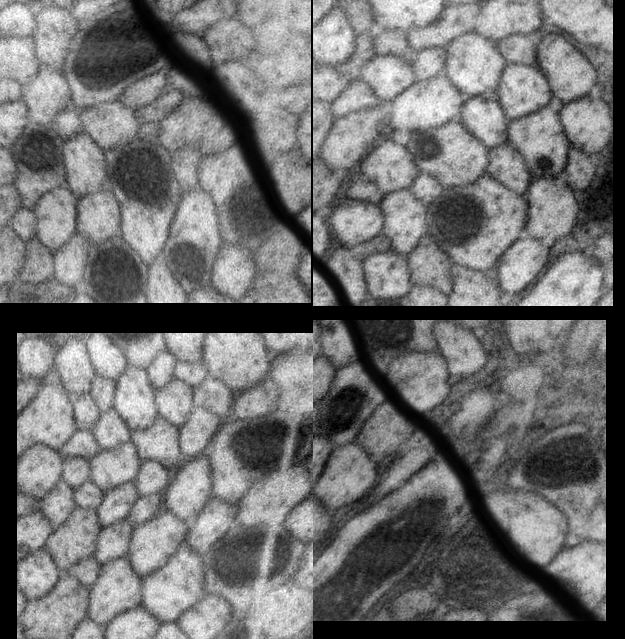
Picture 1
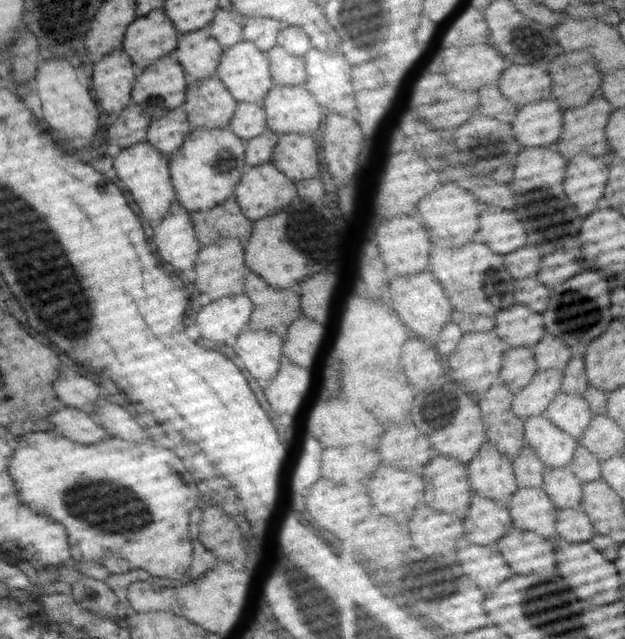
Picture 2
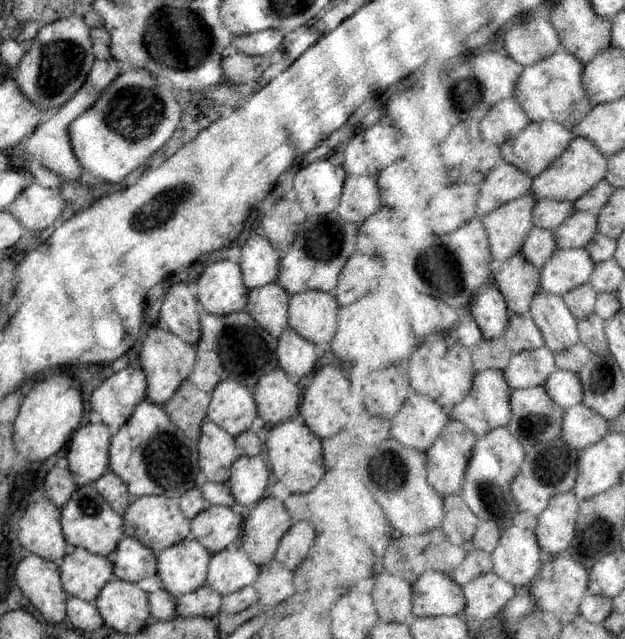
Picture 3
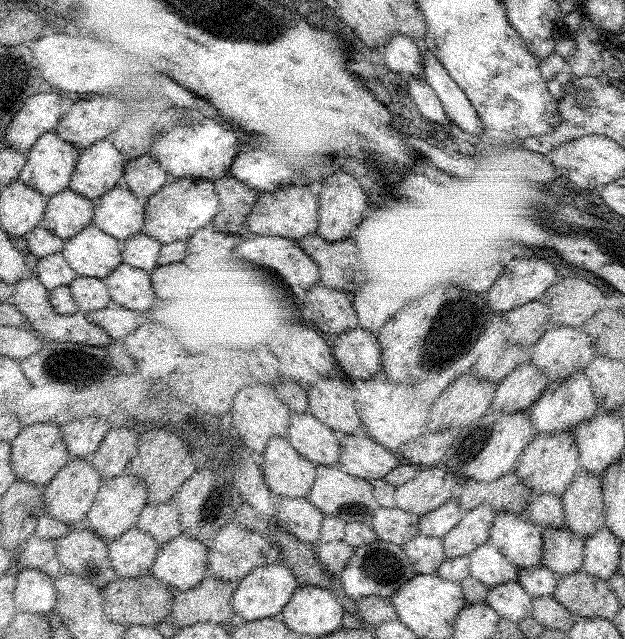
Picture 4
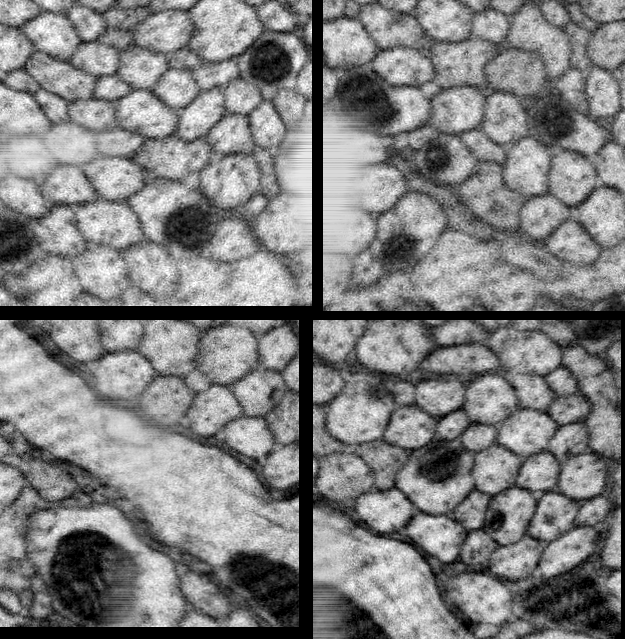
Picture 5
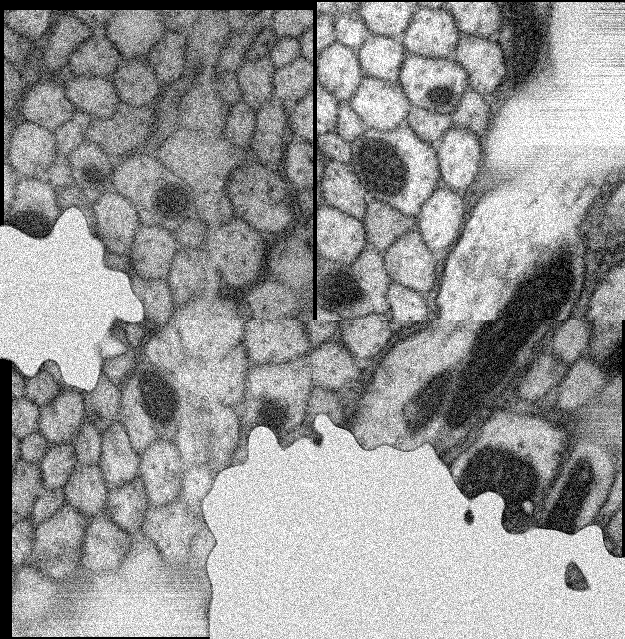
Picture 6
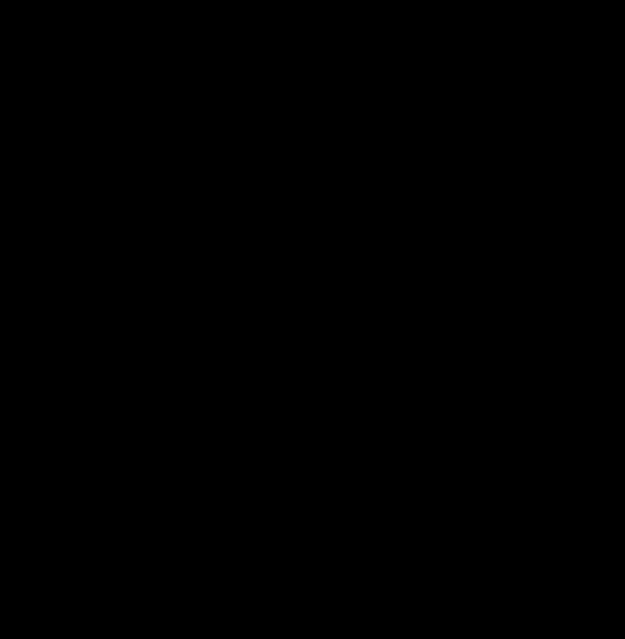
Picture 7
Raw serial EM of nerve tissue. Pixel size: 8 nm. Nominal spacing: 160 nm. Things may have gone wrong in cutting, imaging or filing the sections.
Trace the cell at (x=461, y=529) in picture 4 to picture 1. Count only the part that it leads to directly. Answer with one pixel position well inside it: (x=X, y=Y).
(x=133, y=399)

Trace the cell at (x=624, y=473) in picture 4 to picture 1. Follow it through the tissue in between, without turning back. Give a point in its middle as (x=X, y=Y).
(x=177, y=585)

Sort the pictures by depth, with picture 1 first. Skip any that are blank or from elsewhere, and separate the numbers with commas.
1, 3, 6, 5, 2, 4

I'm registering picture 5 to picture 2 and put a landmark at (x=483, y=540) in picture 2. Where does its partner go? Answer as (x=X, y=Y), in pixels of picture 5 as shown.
(x=35, y=184)

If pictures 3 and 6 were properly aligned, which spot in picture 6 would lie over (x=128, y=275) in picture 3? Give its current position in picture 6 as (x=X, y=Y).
(x=474, y=319)

